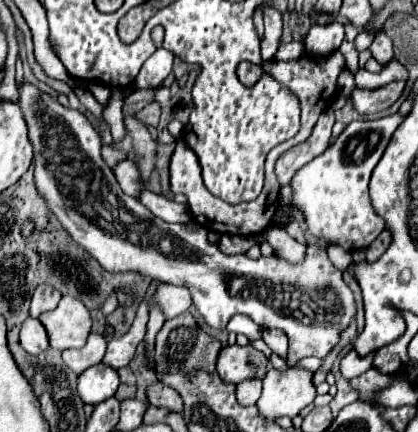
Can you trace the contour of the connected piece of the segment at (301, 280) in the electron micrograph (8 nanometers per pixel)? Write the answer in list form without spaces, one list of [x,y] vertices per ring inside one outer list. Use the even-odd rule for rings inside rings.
[[[22,84],[18,90],[20,108],[34,146],[36,186],[68,234],[106,270],[136,270],[160,282],[186,286],[192,294],[194,306],[210,328],[226,328],[232,316],[246,314],[262,328],[278,328],[286,332],[290,340],[286,356],[288,366],[296,366],[306,356],[326,358],[332,352],[340,342],[342,332],[356,318],[356,302],[352,290],[342,278],[342,270],[330,262],[326,248],[320,244],[306,244],[306,256],[298,264],[290,264],[276,254],[258,260],[252,260],[246,254],[222,254],[214,244],[208,244],[206,228],[168,224],[118,188],[112,168],[102,160],[102,140],[82,112],[64,108],[58,100],[52,100],[32,84]],[[246,280],[250,280],[250,284],[254,284],[254,280],[262,280],[262,284],[266,280],[272,284],[292,284],[294,288],[304,288],[304,292],[332,288],[336,294],[337,310],[331,322],[304,324],[302,320],[294,320],[290,312],[280,312],[260,296],[254,296],[254,292],[246,292]]]

